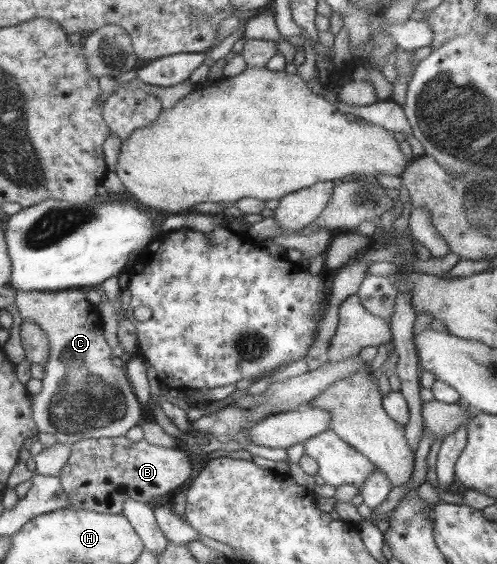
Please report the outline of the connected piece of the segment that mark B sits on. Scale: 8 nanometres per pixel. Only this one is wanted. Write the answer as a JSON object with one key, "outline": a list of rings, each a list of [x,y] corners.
{"outline":[[[125,436],[110,438],[85,438],[71,444],[71,455],[63,465],[59,475],[61,487],[69,498],[69,509],[84,509],[97,513],[119,514],[123,500],[133,499],[151,503],[152,499],[168,495],[175,487],[190,481],[193,461],[184,449],[159,447],[147,440],[131,441]]]}

